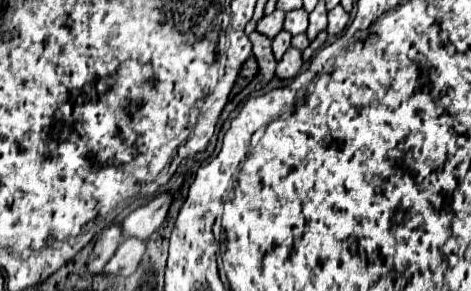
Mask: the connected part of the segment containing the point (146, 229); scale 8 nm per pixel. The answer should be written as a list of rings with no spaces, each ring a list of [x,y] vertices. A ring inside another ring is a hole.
[[[161,194],[161,196],[153,198],[151,202],[129,212],[125,216],[125,220],[121,222],[123,238],[127,240],[127,238],[135,236],[137,240],[147,240],[157,228],[161,228],[171,202],[173,202],[171,194]]]

